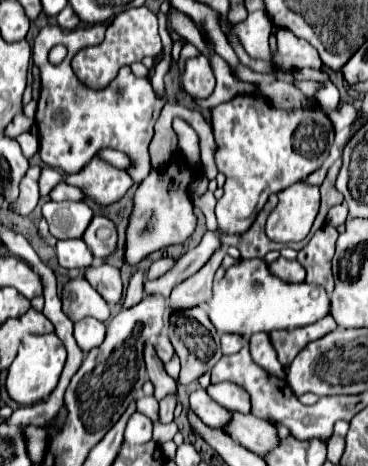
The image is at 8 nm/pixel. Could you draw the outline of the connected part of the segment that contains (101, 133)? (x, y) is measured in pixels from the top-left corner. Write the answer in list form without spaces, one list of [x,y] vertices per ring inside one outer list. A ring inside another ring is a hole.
[[[57,24],[41,28],[33,46],[33,62],[41,68],[41,96],[37,108],[39,128],[39,154],[51,168],[61,168],[67,174],[79,172],[93,154],[101,148],[115,148],[131,156],[133,168],[129,168],[135,184],[149,176],[147,146],[153,138],[153,126],[165,100],[159,100],[151,88],[149,78],[137,78],[129,66],[123,66],[105,90],[89,89],[75,78],[71,70],[71,58],[83,46],[99,44],[105,36],[105,24],[81,24],[73,30],[61,30]],[[57,44],[67,48],[67,56],[61,64],[49,62],[49,50]]]

